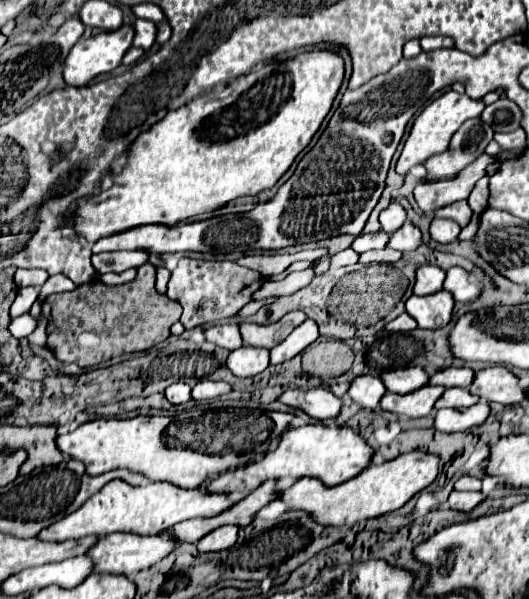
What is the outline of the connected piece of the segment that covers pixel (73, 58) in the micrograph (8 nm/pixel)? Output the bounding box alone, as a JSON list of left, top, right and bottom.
[64,25,132,87]

